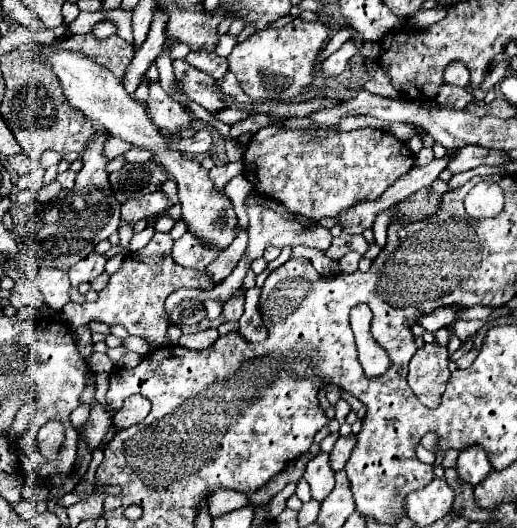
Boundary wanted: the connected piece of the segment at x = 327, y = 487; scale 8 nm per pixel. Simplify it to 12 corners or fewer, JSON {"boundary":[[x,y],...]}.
{"boundary":[[315,455],[303,475],[311,499],[323,501],[335,487],[329,455]]}

